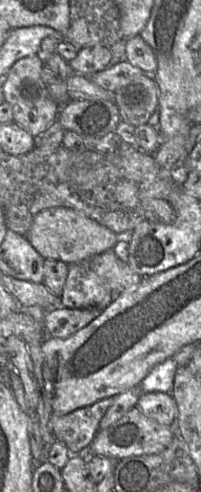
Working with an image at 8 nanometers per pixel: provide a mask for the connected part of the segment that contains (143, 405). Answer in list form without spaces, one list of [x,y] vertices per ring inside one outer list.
[[[142,392],[136,406],[148,418],[159,424],[172,426],[176,419],[176,403],[172,394]]]

